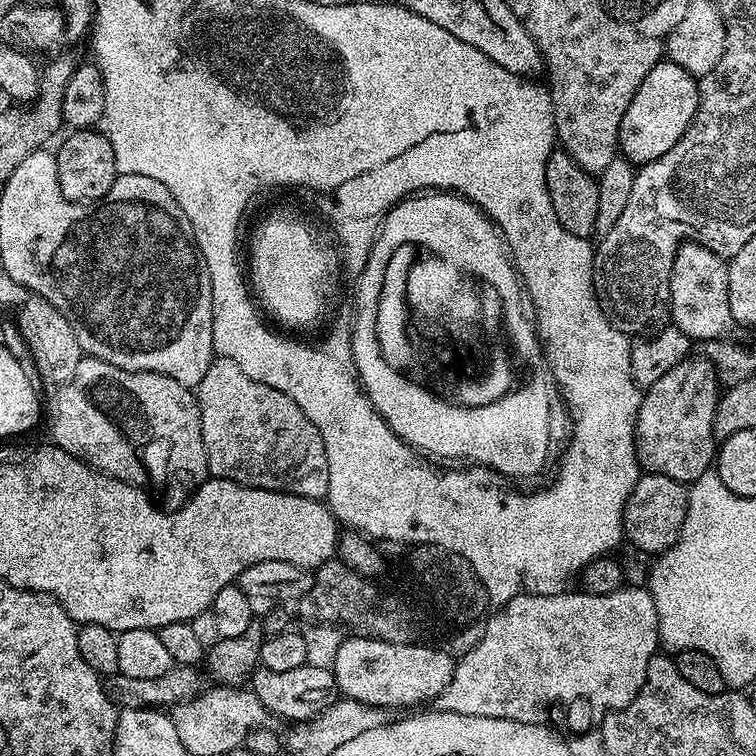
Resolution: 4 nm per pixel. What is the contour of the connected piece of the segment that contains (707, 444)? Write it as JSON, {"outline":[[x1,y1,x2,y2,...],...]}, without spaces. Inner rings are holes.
{"outline":[[703,358,684,360,674,370,662,374,643,393,636,419,636,457,645,473,662,474,681,482,695,482,713,467,718,451,718,437,714,430,716,407,722,395,722,385,716,376,714,366]]}

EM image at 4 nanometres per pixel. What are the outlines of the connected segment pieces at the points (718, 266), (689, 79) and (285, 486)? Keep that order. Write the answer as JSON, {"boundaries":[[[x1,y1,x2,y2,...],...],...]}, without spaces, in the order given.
{"boundaries":[[[692,241,680,244,671,270,670,292,671,323,689,339,703,342,729,339,735,335,738,325,730,312,728,264,708,247]],[[664,58,655,64,642,78,642,86,630,98,630,106,626,106,626,114,622,114,620,123,619,151,623,159,632,161,633,165,643,166,654,162,654,158,662,158,682,134,690,126,700,101,700,85,697,77,691,76,682,66]],[[216,356,206,370,194,395,200,410,200,437,204,443,204,460,209,477,233,480,251,488,289,492,302,498,324,500,328,495,328,459,318,430,306,414,282,390,266,386,246,374,236,360]]]}

